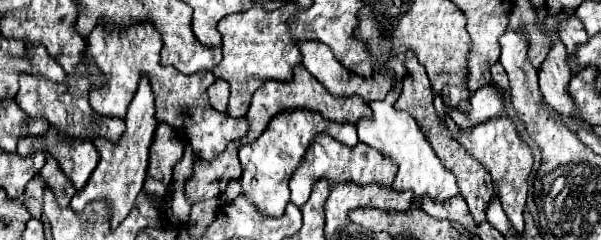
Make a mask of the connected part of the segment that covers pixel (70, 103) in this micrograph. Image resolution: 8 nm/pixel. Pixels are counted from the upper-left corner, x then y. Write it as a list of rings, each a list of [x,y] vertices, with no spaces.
[[[82,58],[82,62],[76,66],[76,72],[68,74],[68,80],[64,84],[44,80],[42,76],[20,76],[20,90],[16,94],[16,102],[28,116],[46,118],[52,126],[56,126],[66,136],[90,138],[90,140],[104,136],[116,142],[124,132],[124,120],[112,116],[96,116],[88,100],[90,90],[100,86],[104,86],[104,76],[100,76],[100,70],[92,68],[92,64],[86,64],[86,58]]]

